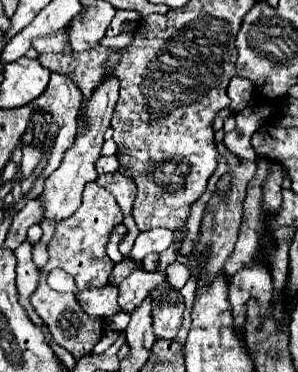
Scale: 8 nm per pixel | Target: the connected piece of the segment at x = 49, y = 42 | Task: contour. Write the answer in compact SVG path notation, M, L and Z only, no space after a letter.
M62 29L60 33L56 33L56 37L42 37L40 41L36 41L34 49L38 53L60 53L62 47L66 45L66 41L68 41L68 37L66 37L66 33Z

